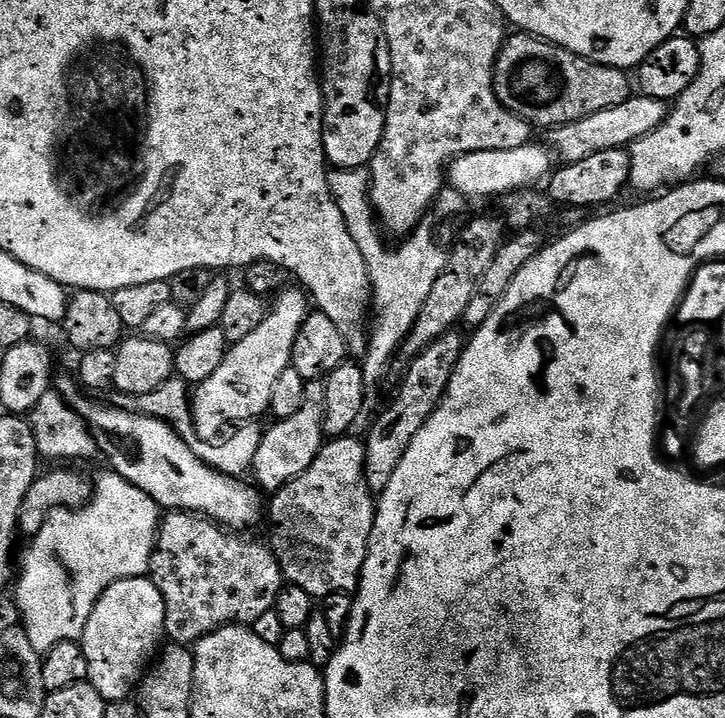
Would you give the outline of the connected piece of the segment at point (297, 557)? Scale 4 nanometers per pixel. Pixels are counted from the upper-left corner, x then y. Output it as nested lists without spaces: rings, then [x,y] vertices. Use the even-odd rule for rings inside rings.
[[[351,434],[329,439],[320,449],[318,458],[308,469],[271,497],[272,505],[266,508],[266,524],[272,527],[270,547],[276,555],[285,581],[302,586],[306,594],[323,598],[339,592],[355,593],[360,586],[360,575],[370,546],[370,534],[376,521],[374,493],[366,482],[366,454],[364,440]]]

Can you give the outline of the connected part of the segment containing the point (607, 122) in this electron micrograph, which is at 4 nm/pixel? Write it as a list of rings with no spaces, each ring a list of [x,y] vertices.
[[[633,94],[626,102],[622,102],[622,106],[610,106],[610,110],[598,110],[598,114],[590,114],[590,118],[582,118],[578,122],[551,129],[547,133],[547,143],[563,163],[582,162],[582,158],[590,158],[590,154],[602,154],[602,150],[628,148],[637,140],[651,137],[653,132],[660,129],[660,124],[668,117],[669,111],[669,105],[665,101],[643,94]]]

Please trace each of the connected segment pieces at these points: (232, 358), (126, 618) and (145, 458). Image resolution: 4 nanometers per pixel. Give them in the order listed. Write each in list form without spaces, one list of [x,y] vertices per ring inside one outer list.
[[[285,287],[271,305],[268,317],[253,332],[246,334],[246,338],[242,338],[242,342],[229,347],[222,366],[218,366],[218,370],[214,374],[210,374],[210,378],[206,378],[206,382],[195,385],[190,396],[190,403],[192,406],[192,421],[196,427],[197,437],[201,441],[215,441],[219,437],[216,435],[227,424],[240,426],[245,422],[259,421],[261,419],[259,416],[271,409],[274,385],[278,383],[282,370],[286,370],[291,365],[294,338],[298,338],[298,330],[302,330],[302,322],[308,317],[310,311],[309,297],[299,287],[296,288]]]
[[[135,576],[119,580],[98,598],[90,622],[86,622],[82,643],[88,663],[87,683],[92,684],[106,702],[127,700],[137,691],[161,647],[160,639],[165,639],[165,622],[164,599],[150,578]]]
[[[84,400],[78,404],[78,411],[91,428],[97,449],[102,456],[104,452],[105,458],[112,463],[109,464],[111,471],[117,472],[119,476],[138,486],[138,490],[150,494],[150,498],[154,498],[154,502],[159,504],[161,509],[195,512],[216,521],[217,524],[224,525],[229,530],[248,530],[244,528],[254,527],[259,520],[261,523],[261,493],[255,487],[247,488],[243,479],[224,476],[217,469],[211,468],[207,462],[197,456],[195,447],[178,435],[175,428],[171,428],[164,420],[144,416],[135,410],[127,412],[124,408],[107,408],[106,405],[95,404],[92,400]]]

